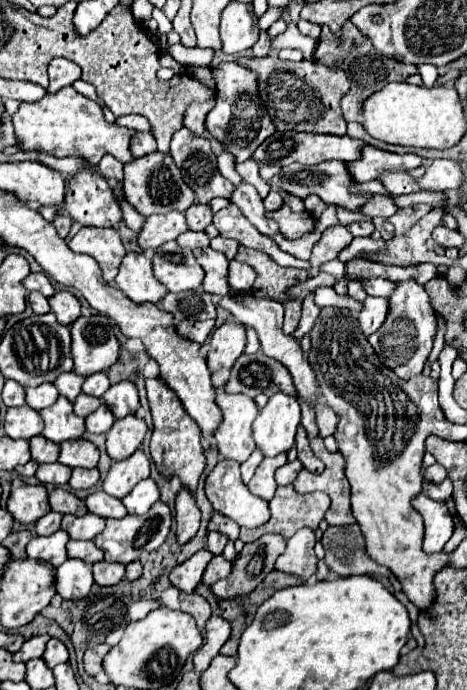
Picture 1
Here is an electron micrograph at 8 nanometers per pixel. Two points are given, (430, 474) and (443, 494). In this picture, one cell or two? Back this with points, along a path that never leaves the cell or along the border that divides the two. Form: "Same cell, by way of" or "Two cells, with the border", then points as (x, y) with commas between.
Two cells, with the border (424, 481), (430, 484), (438, 485), (441, 484), (447, 477)

